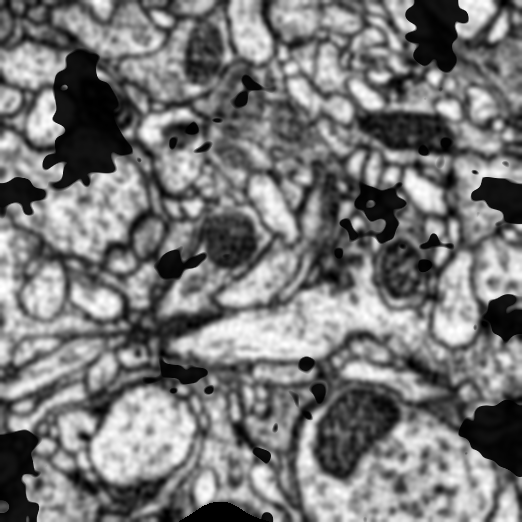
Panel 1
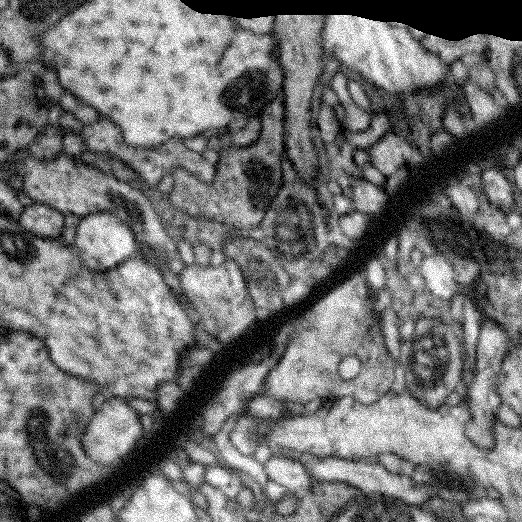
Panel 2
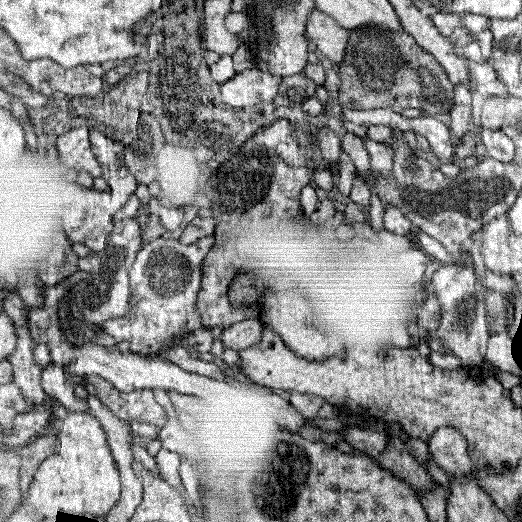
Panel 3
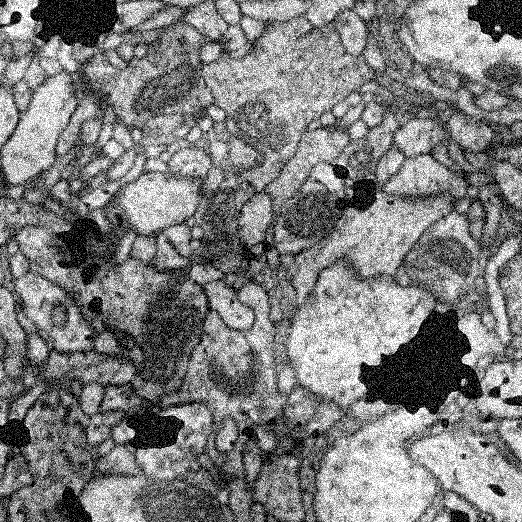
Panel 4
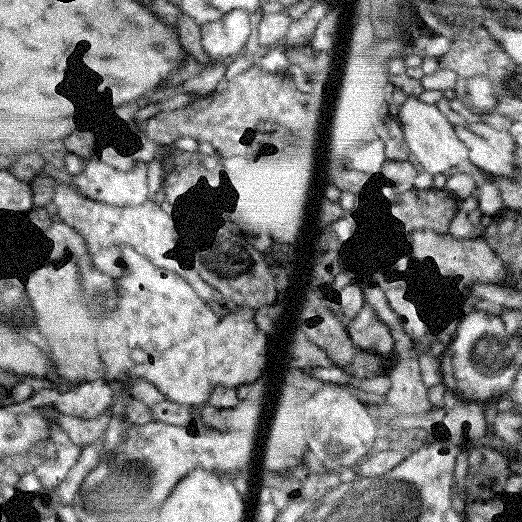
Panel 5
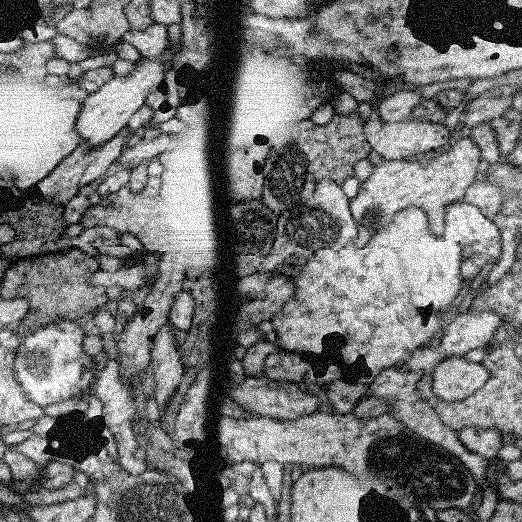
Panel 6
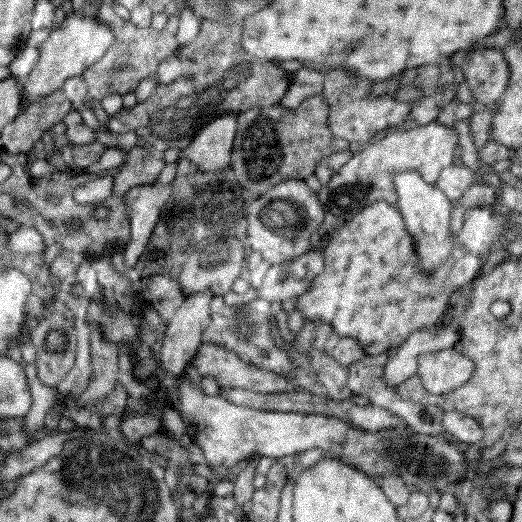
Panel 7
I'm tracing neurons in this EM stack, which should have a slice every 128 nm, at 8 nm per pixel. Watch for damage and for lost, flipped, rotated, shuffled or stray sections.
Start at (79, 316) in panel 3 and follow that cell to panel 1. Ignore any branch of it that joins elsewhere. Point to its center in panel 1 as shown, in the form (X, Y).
(138, 290)

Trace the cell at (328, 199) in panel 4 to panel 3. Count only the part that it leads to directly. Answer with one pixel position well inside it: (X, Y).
(93, 219)

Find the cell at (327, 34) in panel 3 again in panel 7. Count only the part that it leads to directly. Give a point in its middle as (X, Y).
(26, 131)

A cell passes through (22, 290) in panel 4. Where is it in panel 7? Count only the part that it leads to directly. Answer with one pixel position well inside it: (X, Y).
(1, 320)

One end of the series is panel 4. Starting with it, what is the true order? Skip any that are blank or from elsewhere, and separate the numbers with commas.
4, 5, 6, 7, 1, 2, 3

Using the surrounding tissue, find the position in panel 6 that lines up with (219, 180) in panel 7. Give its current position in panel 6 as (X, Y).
(250, 188)

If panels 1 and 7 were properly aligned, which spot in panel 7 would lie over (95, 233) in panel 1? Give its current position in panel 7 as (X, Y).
(379, 308)

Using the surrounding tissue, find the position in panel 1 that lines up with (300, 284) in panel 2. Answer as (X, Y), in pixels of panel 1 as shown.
(248, 141)

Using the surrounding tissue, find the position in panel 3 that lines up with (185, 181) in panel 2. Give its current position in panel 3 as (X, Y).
(78, 107)

